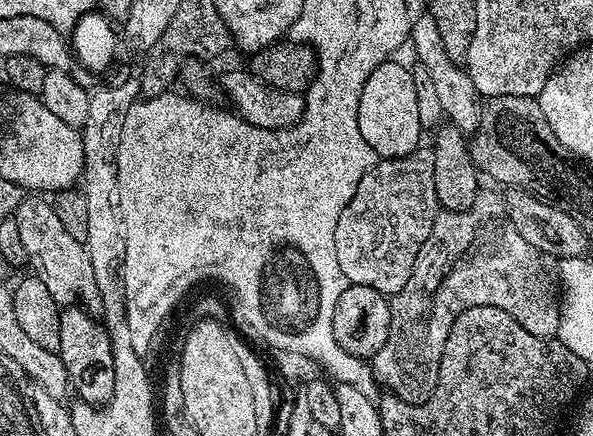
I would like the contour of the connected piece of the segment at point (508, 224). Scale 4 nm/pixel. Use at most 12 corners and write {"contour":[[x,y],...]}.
{"contour":[[499,191],[437,212],[391,297],[375,383],[425,404],[452,323],[555,337],[557,273]]}

